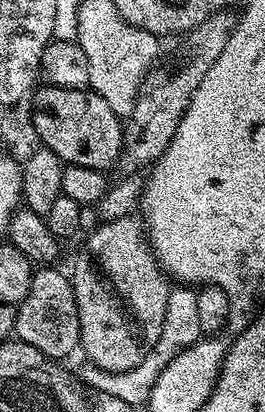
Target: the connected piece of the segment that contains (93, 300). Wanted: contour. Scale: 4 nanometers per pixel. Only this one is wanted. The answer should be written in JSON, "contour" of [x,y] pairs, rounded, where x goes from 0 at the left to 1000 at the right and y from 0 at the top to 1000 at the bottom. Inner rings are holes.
{"contour":[[[491,522],[366,544],[313,595],[313,617],[283,643],[275,689],[302,784],[298,833],[317,857],[389,905],[502,900],[547,862],[608,823],[626,779],[638,682],[585,629],[547,573],[547,549],[521,524]]]}

